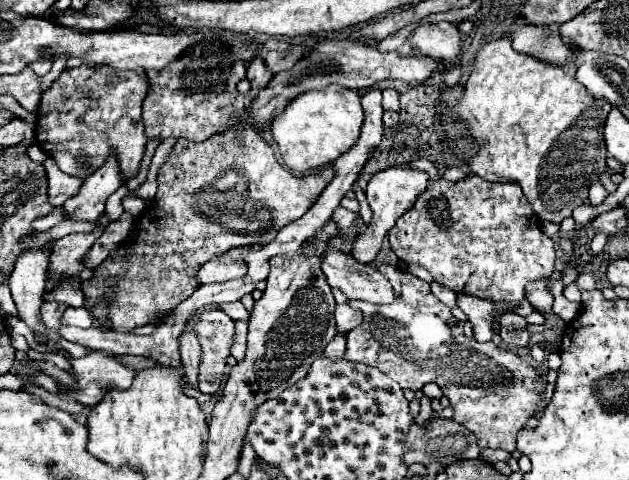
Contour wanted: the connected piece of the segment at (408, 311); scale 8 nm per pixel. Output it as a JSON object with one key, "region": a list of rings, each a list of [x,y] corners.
{"region":[[[381,264],[377,270],[389,278],[395,290],[395,302],[377,306],[363,300],[349,300],[349,306],[363,312],[363,324],[347,334],[347,352],[343,358],[379,368],[399,382],[403,390],[417,392],[427,382],[435,382],[449,398],[453,408],[451,420],[473,432],[477,446],[513,454],[517,432],[535,414],[535,406],[541,400],[541,376],[517,354],[493,342],[481,344],[467,338],[463,334],[463,322],[433,296],[427,282],[391,264]]]}

